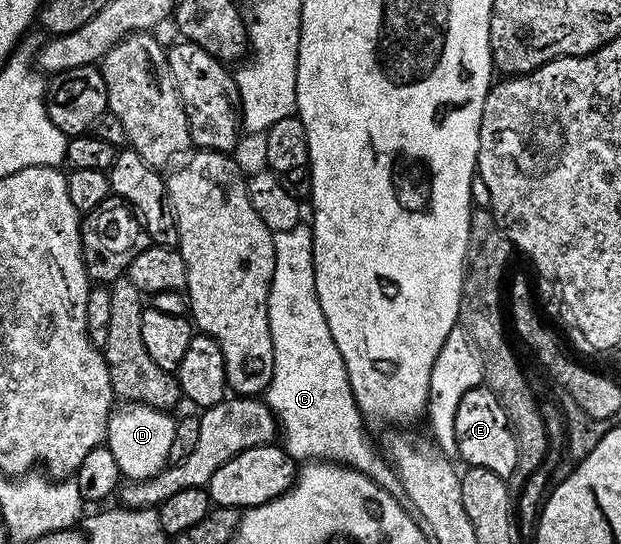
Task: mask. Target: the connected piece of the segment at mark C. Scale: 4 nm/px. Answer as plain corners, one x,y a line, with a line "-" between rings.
300,224
296,228
288,228
288,232
274,234
274,271
266,303
268,324
272,332
272,380
264,391
264,401
280,423
282,449
302,464
336,462
339,466
352,466
361,474
368,475
380,488
397,491
398,473
380,454
378,459
378,454
362,427
364,419
352,396
352,384
348,380
340,348
336,348
336,340
332,340
332,332
328,332
328,320
324,320
324,312
316,296
314,232
309,225

